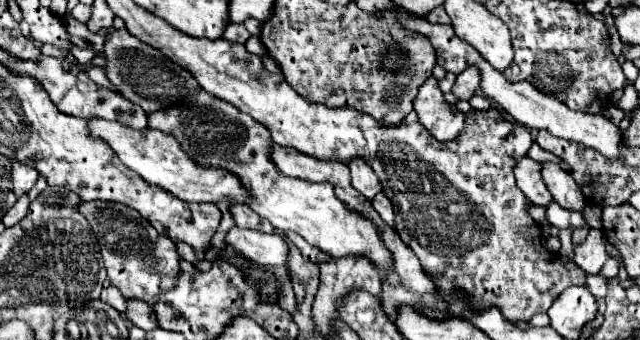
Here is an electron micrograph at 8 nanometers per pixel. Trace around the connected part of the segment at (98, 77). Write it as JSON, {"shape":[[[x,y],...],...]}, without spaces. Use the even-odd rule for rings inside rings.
{"shape":[[[92,67],[92,69],[86,69],[86,75],[88,75],[88,77],[90,77],[94,83],[98,83],[98,85],[108,87],[108,89],[114,89],[114,87],[110,85],[110,81],[106,79],[104,69],[100,69],[100,67]]]}

